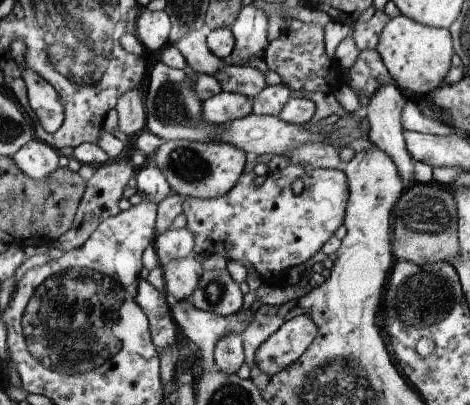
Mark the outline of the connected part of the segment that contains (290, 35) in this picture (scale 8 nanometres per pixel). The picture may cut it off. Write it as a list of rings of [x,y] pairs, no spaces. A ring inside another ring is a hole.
[[[304,23],[298,30],[284,31],[283,37],[269,42],[268,50],[262,58],[268,69],[280,75],[282,83],[292,91],[324,92],[336,94],[338,88],[345,84],[342,68],[336,68],[326,54],[324,46],[324,28],[318,23]]]

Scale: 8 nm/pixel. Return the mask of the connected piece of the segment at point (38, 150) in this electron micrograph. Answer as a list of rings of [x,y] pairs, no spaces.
[[[31,140],[24,144],[14,156],[11,156],[17,165],[32,180],[44,180],[50,176],[50,172],[58,166],[58,154],[52,150],[52,146],[45,142]]]

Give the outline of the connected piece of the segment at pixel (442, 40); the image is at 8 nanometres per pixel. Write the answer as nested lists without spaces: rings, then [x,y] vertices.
[[[399,15],[384,26],[384,32],[380,32],[376,50],[395,84],[405,94],[428,94],[442,86],[440,82],[450,68],[452,39],[449,29],[420,24],[411,17]]]

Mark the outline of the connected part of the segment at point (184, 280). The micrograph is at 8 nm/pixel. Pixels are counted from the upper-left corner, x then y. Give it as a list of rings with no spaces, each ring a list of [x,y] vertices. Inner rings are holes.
[[[190,256],[184,260],[172,260],[172,262],[160,267],[168,295],[171,295],[176,302],[190,300],[198,288],[200,276],[204,274],[199,260]]]

